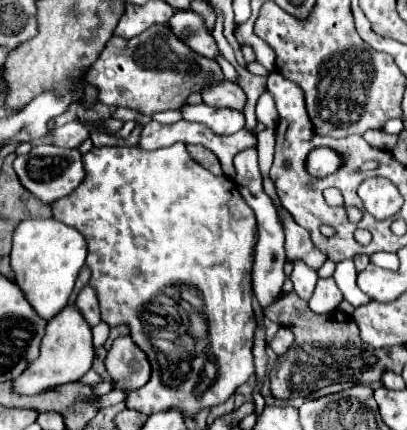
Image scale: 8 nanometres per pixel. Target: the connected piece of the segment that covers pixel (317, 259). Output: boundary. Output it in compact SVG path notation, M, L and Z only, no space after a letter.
M282 209L282 221L284 221L284 233L286 233L286 255L288 255L288 259L300 259L308 267L318 271L324 265L326 255L312 245L308 231L304 231L300 225L296 225L294 219L290 215L286 215L284 209Z

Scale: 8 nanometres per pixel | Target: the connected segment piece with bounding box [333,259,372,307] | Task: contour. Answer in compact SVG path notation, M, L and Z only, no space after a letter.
M346 259L336 264L333 278L342 292L344 299L354 307L370 303L370 299L356 284L357 272L352 259Z

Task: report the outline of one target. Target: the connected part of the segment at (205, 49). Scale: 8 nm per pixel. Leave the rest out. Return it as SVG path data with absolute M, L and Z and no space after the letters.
M176 11L174 17L170 19L172 33L178 35L190 49L204 57L216 59L218 55L218 45L210 31L204 25L204 17L196 11Z

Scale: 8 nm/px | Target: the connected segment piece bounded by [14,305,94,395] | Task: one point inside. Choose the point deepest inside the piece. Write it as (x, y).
(66, 353)

